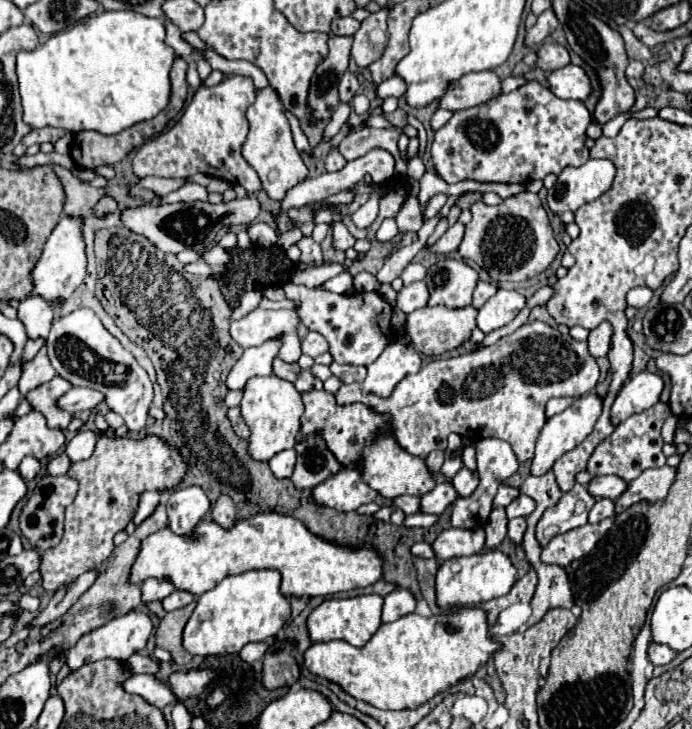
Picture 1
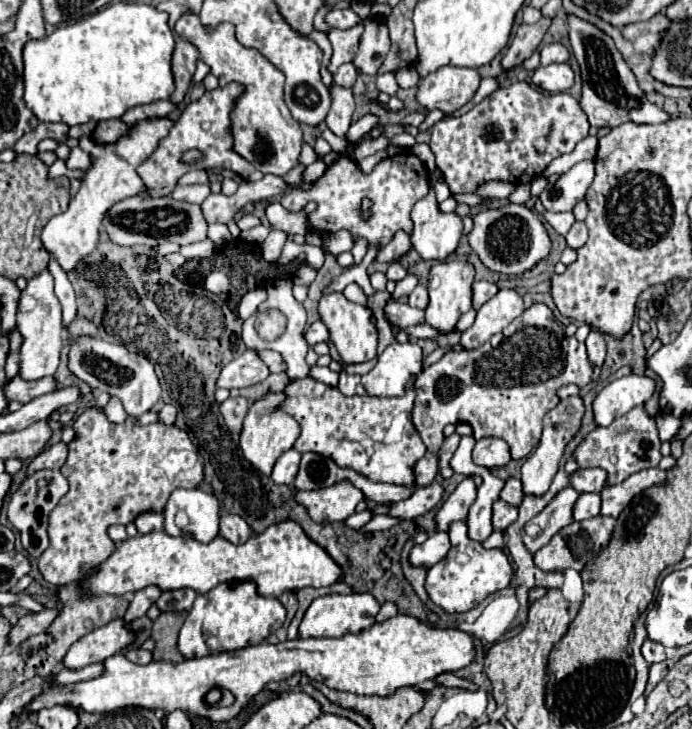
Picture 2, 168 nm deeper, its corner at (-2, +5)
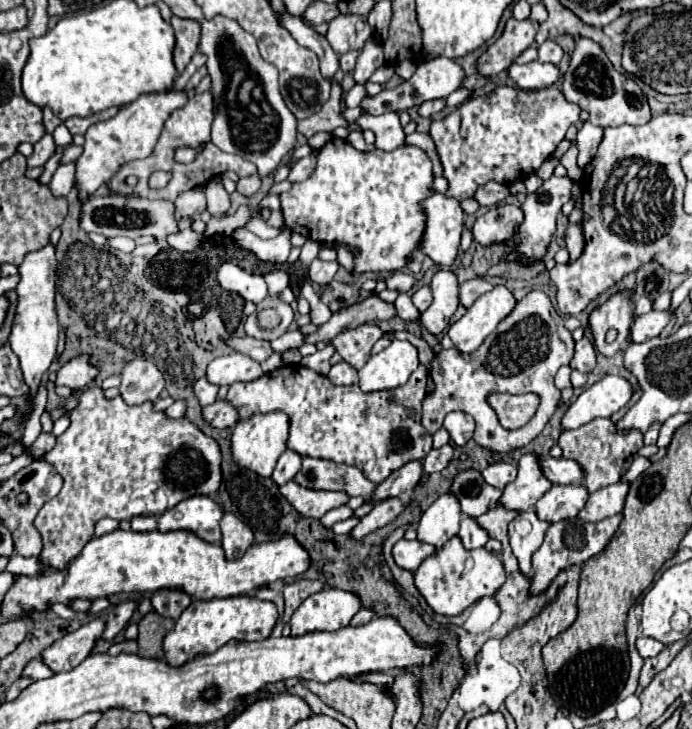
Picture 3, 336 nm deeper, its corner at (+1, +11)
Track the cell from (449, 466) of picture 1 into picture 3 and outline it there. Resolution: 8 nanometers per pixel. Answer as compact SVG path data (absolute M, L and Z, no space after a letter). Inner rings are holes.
M462 517L462 523L460 523L460 539L464 543L466 549L478 549L478 547L484 547L486 541L488 541L488 533L472 519L472 517Z

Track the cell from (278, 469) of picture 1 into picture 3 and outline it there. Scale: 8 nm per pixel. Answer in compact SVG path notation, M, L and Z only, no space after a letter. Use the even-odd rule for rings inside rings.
M286 449L286 451L280 455L280 459L278 459L276 467L274 467L272 479L274 479L278 485L288 483L288 481L294 479L294 475L300 471L300 463L302 463L302 457L300 457L296 451Z

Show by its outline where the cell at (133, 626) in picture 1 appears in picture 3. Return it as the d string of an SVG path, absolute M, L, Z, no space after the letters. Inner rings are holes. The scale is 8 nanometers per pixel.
M100 617L88 621L86 625L82 625L80 629L64 635L62 639L58 639L56 643L52 643L44 653L42 659L44 663L54 671L70 671L76 665L80 665L94 649L96 641L102 637L106 629L106 621L102 621Z

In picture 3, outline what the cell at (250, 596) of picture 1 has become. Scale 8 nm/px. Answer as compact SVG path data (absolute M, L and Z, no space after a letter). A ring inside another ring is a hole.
M236 595L226 599L194 599L178 617L172 631L168 631L164 639L166 661L170 665L182 665L196 657L198 653L214 653L230 639L238 641L260 641L272 633L272 627L278 619L278 609L272 601L262 601L248 595Z

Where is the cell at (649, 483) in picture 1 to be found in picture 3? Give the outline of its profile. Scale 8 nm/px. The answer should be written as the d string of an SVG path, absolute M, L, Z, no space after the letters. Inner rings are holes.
M618 481L614 485L608 485L604 489L598 489L596 493L590 493L588 503L578 513L578 517L584 519L584 521L596 523L596 521L602 521L606 517L612 517L612 515L622 513L628 487L630 487L630 483Z

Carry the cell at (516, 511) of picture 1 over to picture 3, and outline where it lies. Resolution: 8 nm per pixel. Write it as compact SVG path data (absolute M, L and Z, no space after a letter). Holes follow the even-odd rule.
M494 463L482 471L482 477L488 485L504 489L508 483L516 479L516 467L510 463Z

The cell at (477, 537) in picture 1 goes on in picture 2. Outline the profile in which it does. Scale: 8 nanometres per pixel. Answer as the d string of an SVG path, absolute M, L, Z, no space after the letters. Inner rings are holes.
M433 533L425 543L415 545L409 553L409 563L413 567L433 567L449 553L449 535L447 533Z

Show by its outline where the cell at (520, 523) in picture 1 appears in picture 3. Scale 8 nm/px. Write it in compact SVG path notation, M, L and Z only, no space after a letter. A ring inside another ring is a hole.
M474 469L462 471L454 479L450 491L454 491L460 497L462 513L466 513L470 517L480 517L480 515L496 509L500 505L500 497L502 497L502 491L488 485L480 477L480 471L474 471Z

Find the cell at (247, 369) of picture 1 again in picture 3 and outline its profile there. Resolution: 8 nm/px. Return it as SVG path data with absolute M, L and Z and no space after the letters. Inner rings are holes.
M232 351L230 355L218 357L208 365L206 379L214 385L232 385L238 381L254 381L262 377L264 371L258 361L248 355Z

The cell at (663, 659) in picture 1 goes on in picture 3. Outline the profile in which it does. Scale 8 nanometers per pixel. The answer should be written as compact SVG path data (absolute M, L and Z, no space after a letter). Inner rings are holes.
M638 637L636 647L638 647L638 653L640 653L644 659L648 659L648 657L658 655L658 653L664 649L664 643L660 643L660 641L656 641L656 639L650 639L650 637Z

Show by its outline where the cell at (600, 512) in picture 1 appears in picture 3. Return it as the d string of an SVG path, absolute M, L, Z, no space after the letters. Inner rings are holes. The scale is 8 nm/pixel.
M552 485L552 489L536 503L540 519L550 523L576 517L588 501L588 489L584 485Z

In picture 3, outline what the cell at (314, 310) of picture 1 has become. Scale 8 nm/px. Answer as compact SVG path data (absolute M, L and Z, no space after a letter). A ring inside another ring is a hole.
M362 323L358 327L354 327L354 329L346 329L346 331L338 333L332 339L332 345L336 347L336 353L340 353L340 357L346 363L360 369L364 365L364 361L368 361L372 345L382 335L384 333L380 331L380 327L376 327L372 323Z

